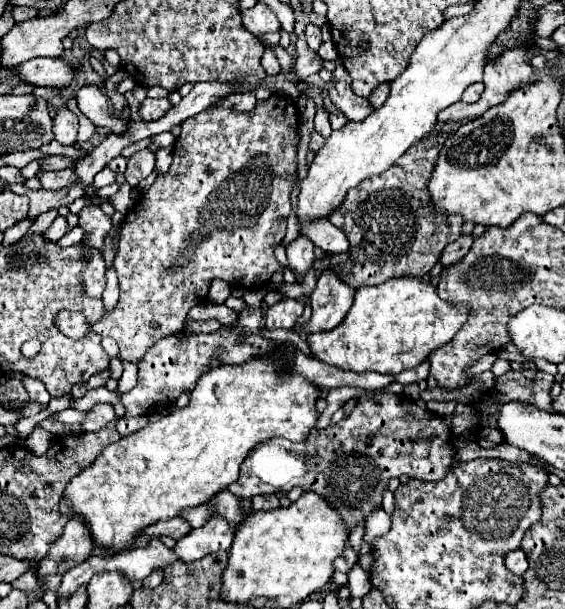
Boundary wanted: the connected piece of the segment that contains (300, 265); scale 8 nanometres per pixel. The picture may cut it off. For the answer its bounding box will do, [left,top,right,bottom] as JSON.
[287,237,315,275]

